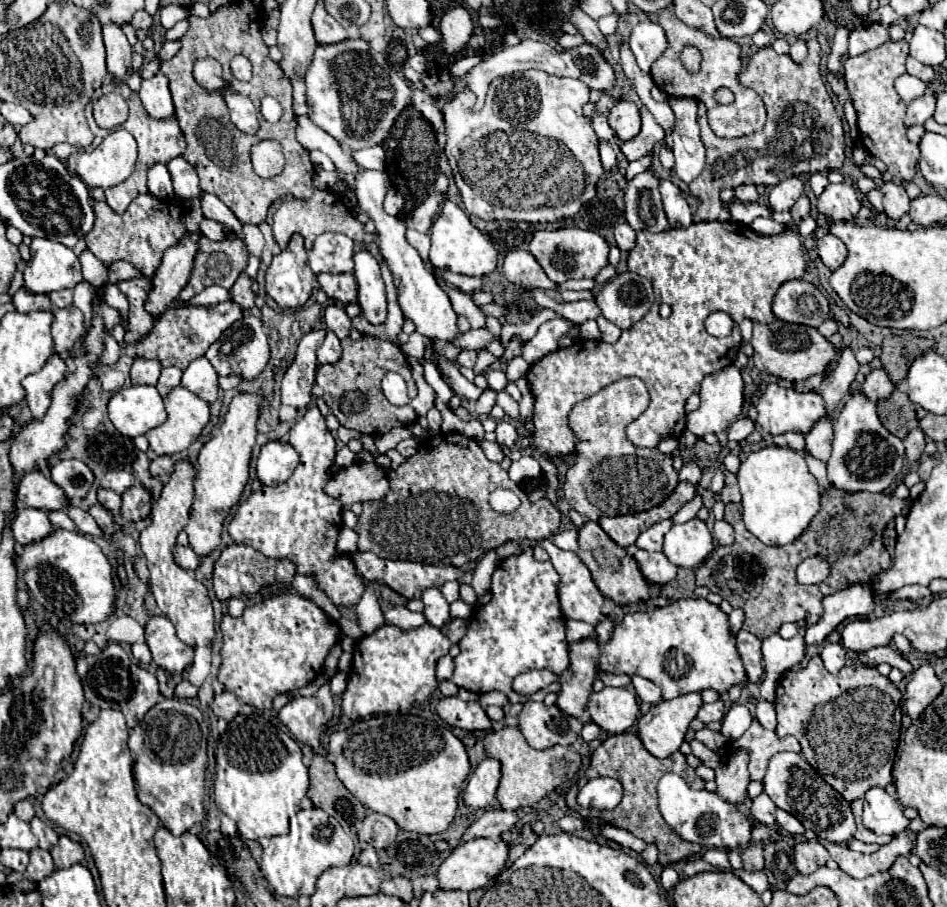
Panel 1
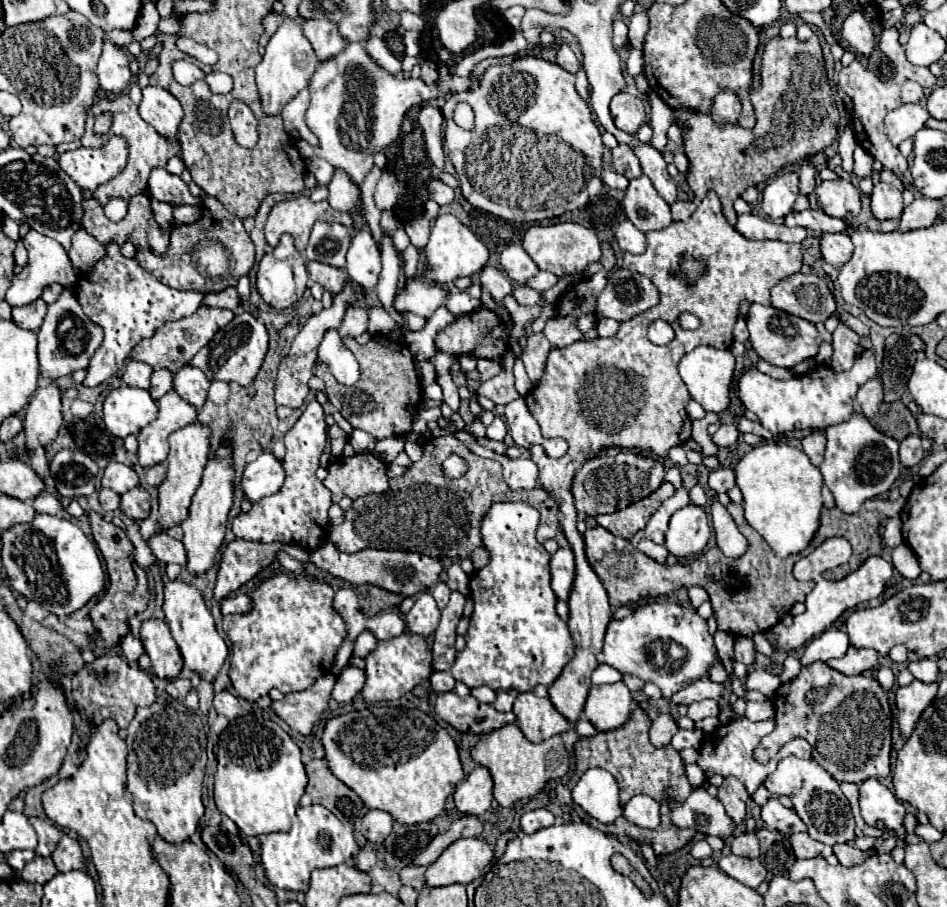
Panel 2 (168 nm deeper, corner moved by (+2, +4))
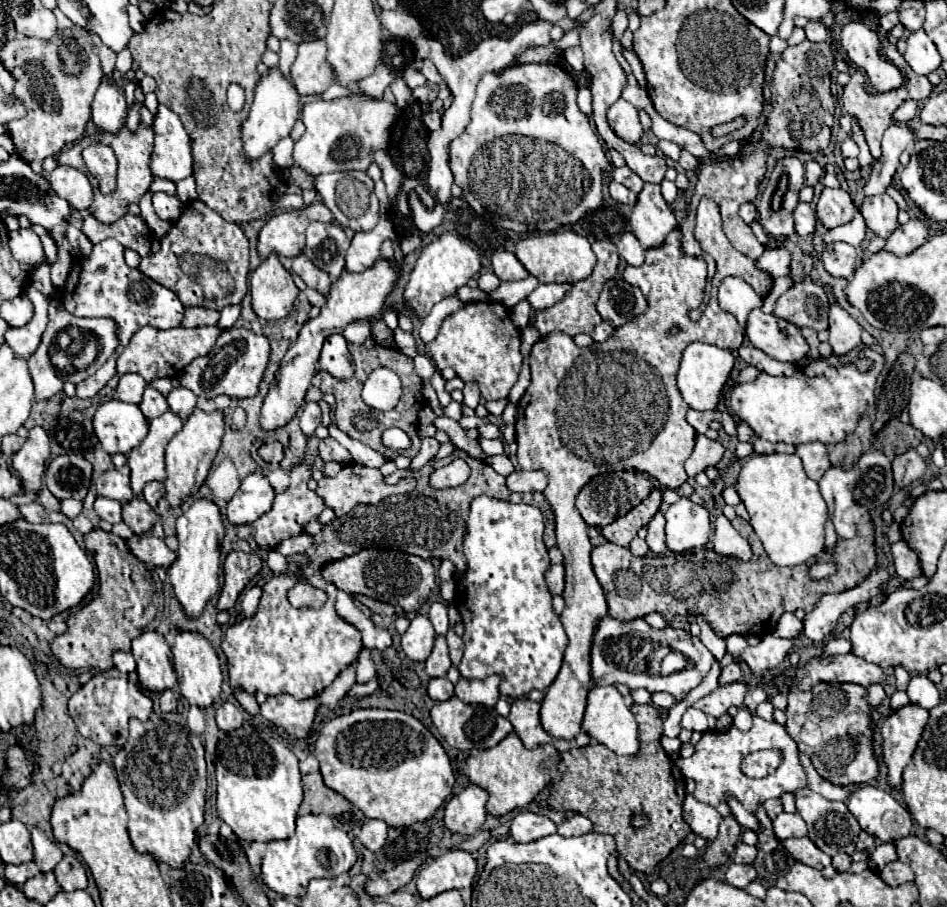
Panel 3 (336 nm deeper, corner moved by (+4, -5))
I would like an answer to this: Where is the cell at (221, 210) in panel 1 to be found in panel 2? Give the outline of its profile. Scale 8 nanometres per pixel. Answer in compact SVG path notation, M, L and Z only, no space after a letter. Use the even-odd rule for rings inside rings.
M155 168L149 178L149 196L157 198L159 202L171 204L171 206L183 206L183 204L199 204L195 196L191 196L187 184L179 178L169 174L165 168Z

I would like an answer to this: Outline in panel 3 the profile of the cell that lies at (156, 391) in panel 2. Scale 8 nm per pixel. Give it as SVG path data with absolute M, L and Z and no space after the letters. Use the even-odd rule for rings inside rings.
M147 387L145 393L143 393L143 401L139 403L139 409L143 411L143 415L147 419L155 419L161 413L165 413L169 409L169 405L167 405L167 399L157 389Z

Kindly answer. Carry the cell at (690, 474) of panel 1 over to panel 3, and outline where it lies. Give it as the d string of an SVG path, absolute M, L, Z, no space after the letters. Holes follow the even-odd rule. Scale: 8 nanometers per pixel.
M659 511L647 525L647 545L657 555L663 555L667 551L667 547L665 547L665 513L663 511Z

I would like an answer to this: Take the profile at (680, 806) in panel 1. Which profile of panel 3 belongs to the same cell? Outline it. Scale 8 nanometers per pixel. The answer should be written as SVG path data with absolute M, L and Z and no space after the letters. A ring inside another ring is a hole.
M687 795L683 801L683 819L695 835L701 835L707 841L713 841L717 837L721 815L715 811L715 807L697 801L693 795Z

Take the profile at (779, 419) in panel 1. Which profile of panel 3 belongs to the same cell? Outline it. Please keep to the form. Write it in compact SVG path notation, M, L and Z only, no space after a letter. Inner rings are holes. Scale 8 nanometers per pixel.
M869 347L861 349L859 359L871 359L873 367L869 371L859 371L853 363L849 363L837 369L823 361L815 361L797 371L793 377L771 377L761 373L753 383L739 383L731 393L729 405L741 421L751 425L757 437L771 443L839 443L853 431L861 411L873 405L875 381L883 369L883 355Z

